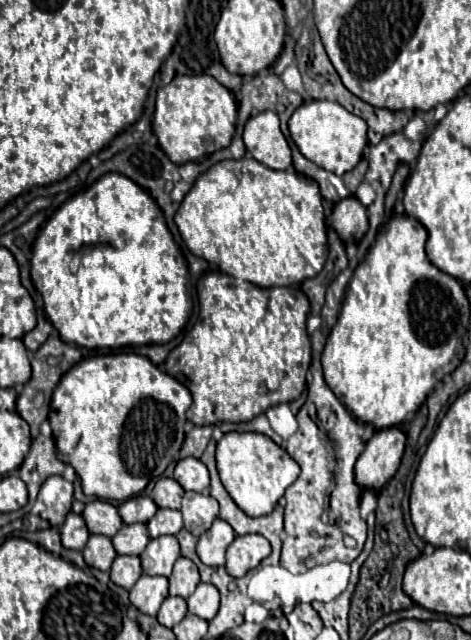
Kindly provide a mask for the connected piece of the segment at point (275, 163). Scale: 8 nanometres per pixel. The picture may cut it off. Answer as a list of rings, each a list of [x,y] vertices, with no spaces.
[[[259,112],[249,118],[243,132],[247,152],[267,168],[287,170],[291,168],[291,148],[279,130],[279,118],[273,112]]]

